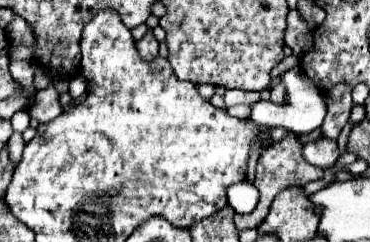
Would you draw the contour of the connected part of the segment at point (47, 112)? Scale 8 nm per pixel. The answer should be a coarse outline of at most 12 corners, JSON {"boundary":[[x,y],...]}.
{"boundary":[[54,85],[36,93],[30,119],[46,123],[60,115],[60,93]]}

